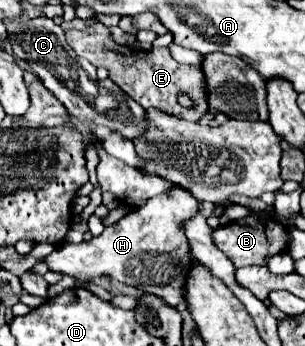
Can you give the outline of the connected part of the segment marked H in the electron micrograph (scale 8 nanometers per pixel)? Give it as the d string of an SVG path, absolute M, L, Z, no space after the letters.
M171 185L167 193L133 209L117 223L105 227L105 231L91 241L77 245L63 243L55 247L55 251L45 257L45 263L51 271L61 271L73 279L95 279L109 275L125 285L155 293L175 307L185 301L187 271L195 261L183 223L199 213L199 205L201 203L187 189Z

